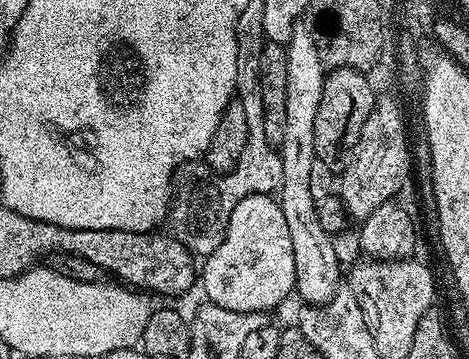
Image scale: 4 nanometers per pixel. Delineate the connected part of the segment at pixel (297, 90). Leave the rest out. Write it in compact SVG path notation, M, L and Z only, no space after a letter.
M296 26L293 37L285 46L289 77L285 77L285 137L277 144L283 168L277 202L281 213L285 213L285 225L289 225L289 241L293 241L295 291L305 302L322 305L329 302L341 287L339 255L331 244L332 236L321 225L317 200L313 193L309 193L309 173L316 159L313 124L317 105L321 105L325 68L321 53L317 53L317 45L306 26Z

